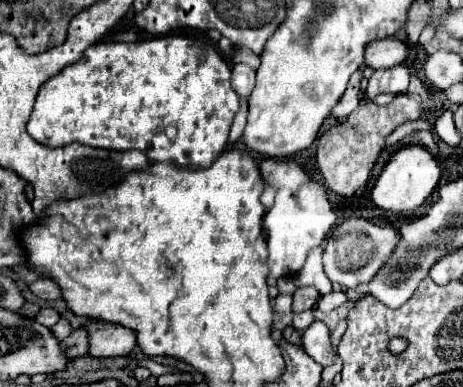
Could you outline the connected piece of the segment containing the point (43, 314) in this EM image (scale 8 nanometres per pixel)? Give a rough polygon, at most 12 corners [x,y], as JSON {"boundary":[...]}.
{"boundary":[[43,308],[35,320],[47,328],[57,324],[59,314],[53,308]]}

